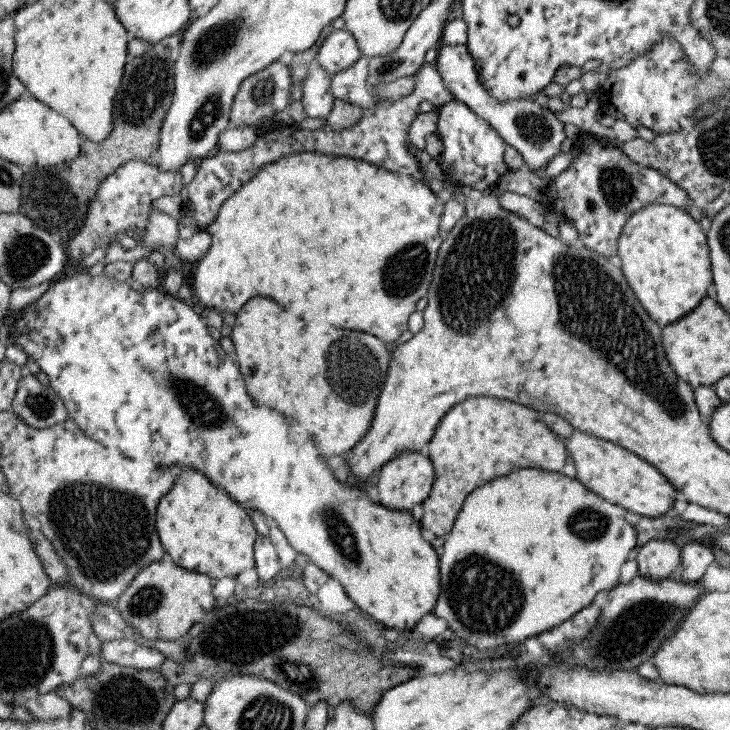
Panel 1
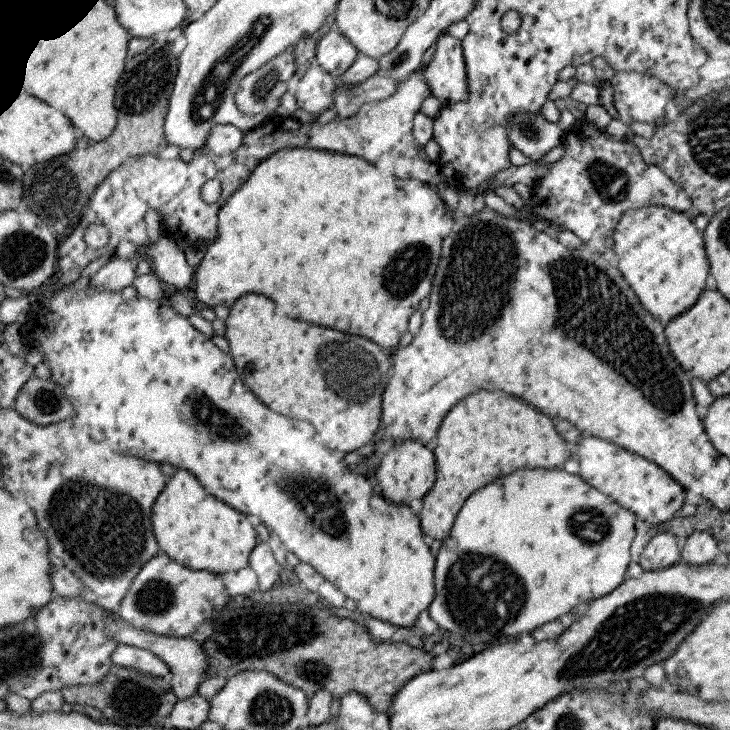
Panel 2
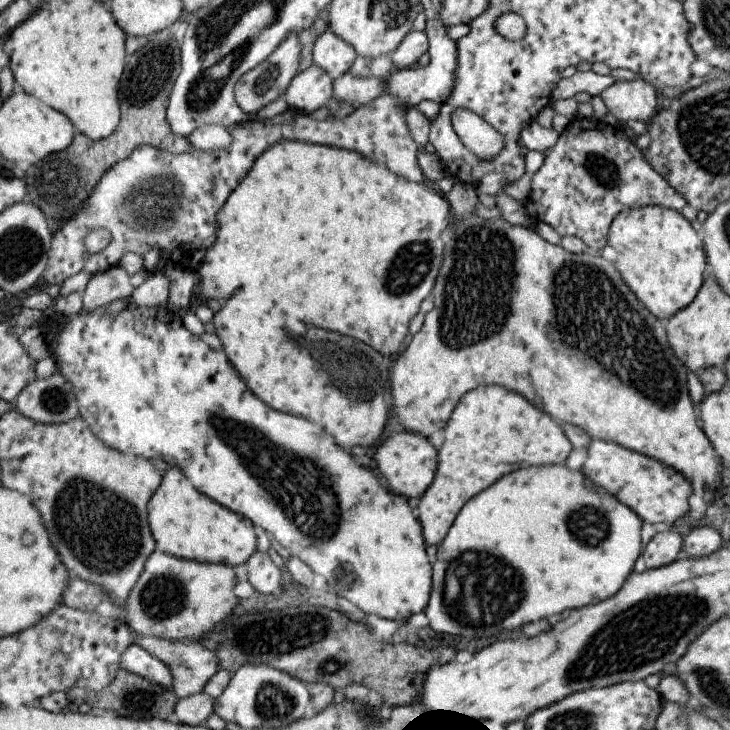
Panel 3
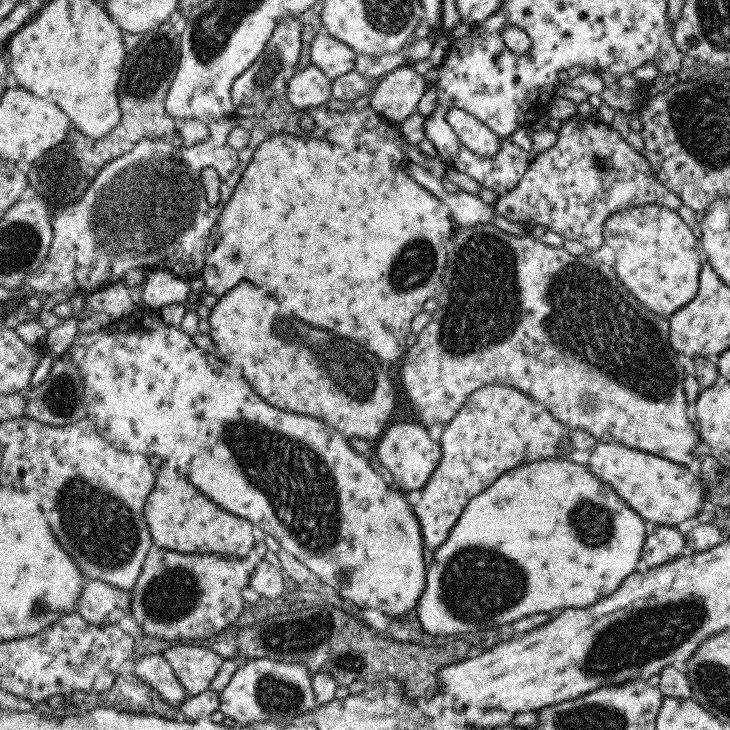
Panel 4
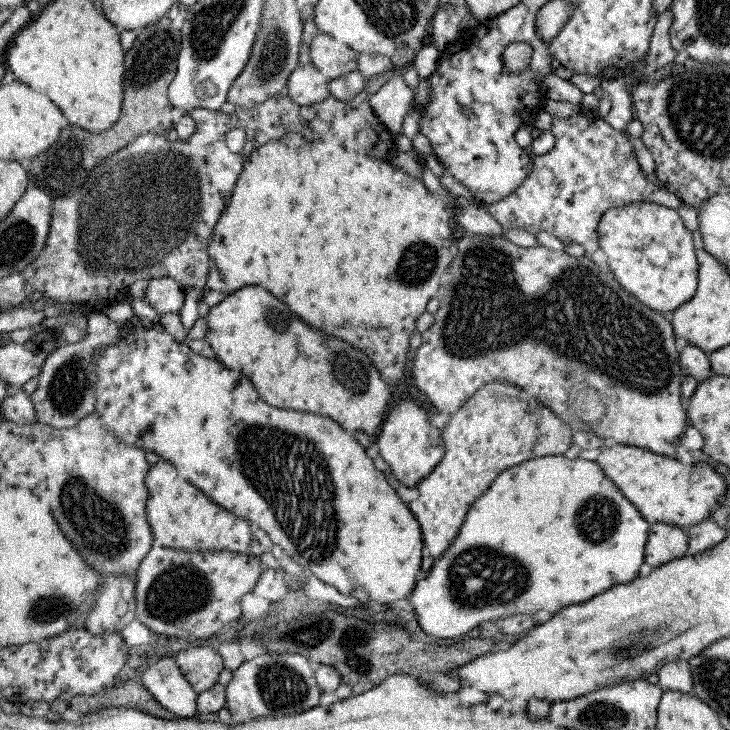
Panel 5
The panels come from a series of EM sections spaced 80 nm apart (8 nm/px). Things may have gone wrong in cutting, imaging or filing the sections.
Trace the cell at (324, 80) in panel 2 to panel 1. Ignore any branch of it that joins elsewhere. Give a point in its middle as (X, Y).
(319, 99)

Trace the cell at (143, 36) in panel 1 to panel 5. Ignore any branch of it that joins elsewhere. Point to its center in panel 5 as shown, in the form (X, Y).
(144, 1)

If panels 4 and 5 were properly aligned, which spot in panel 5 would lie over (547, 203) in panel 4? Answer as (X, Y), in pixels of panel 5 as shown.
(547, 203)

